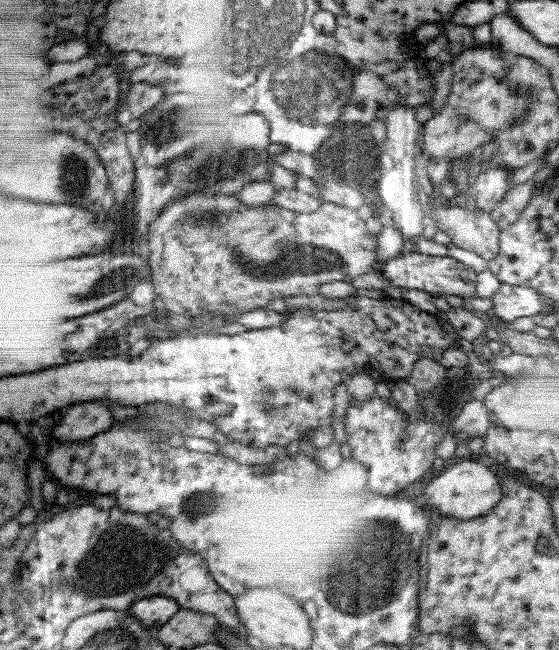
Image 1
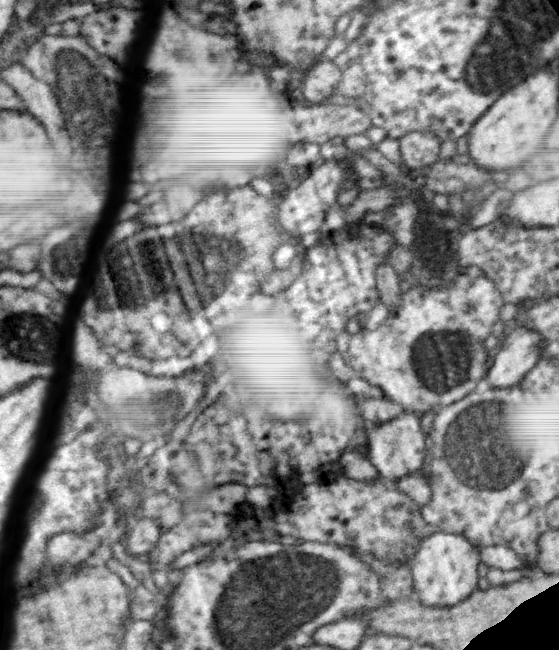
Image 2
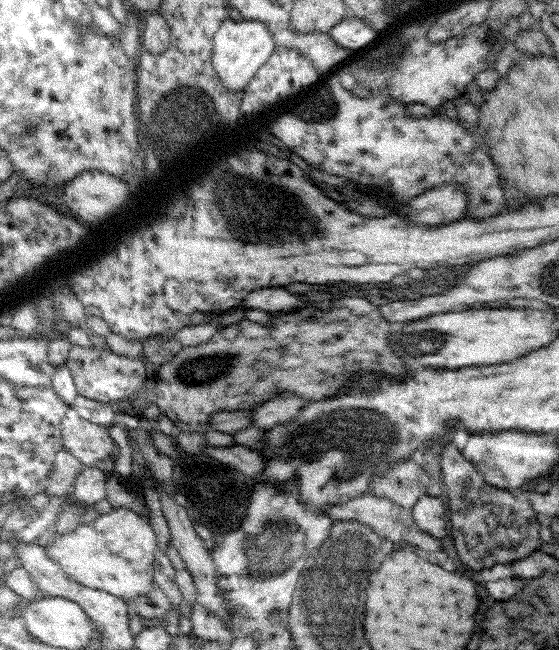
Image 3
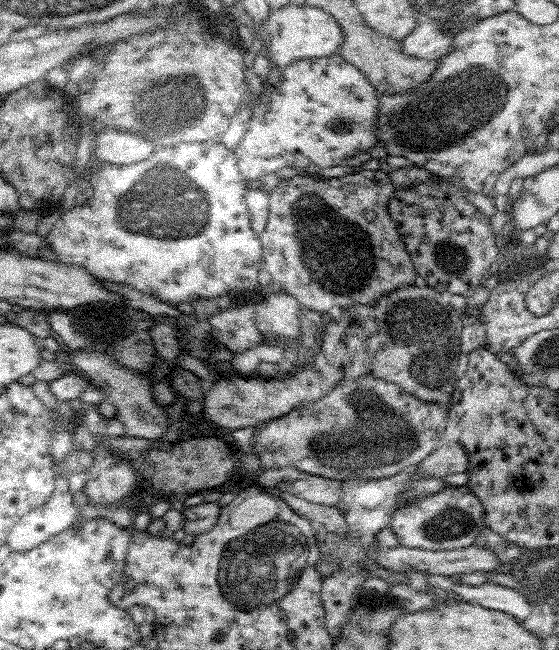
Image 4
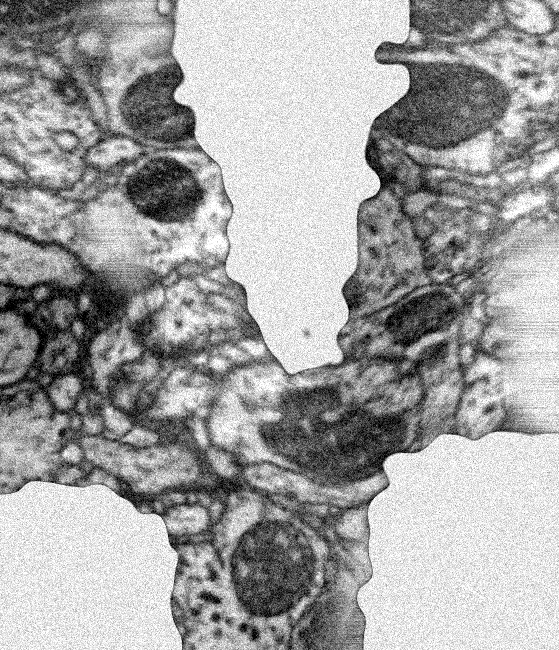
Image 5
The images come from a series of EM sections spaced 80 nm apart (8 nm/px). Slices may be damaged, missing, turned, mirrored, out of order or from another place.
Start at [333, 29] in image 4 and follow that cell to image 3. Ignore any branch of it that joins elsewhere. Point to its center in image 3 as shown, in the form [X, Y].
[237, 53]

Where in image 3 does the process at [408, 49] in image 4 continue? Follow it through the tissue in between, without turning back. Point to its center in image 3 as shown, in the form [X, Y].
[353, 34]

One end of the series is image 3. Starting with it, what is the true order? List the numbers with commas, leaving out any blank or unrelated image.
3, 1, 2, 5, 4

